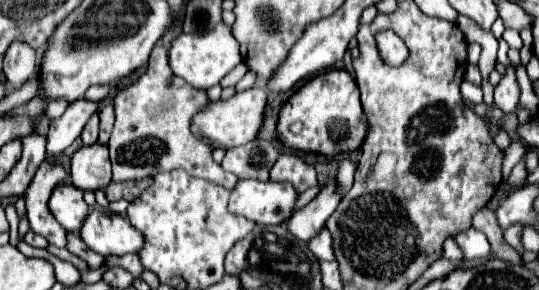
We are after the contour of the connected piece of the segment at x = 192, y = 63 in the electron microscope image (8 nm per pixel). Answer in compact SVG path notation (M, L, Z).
M217 24L217 28L205 32L205 34L179 34L169 48L169 66L175 76L181 76L187 84L193 88L207 90L221 82L221 78L231 72L237 64L241 64L239 44L235 36L231 34L231 28L227 24Z

